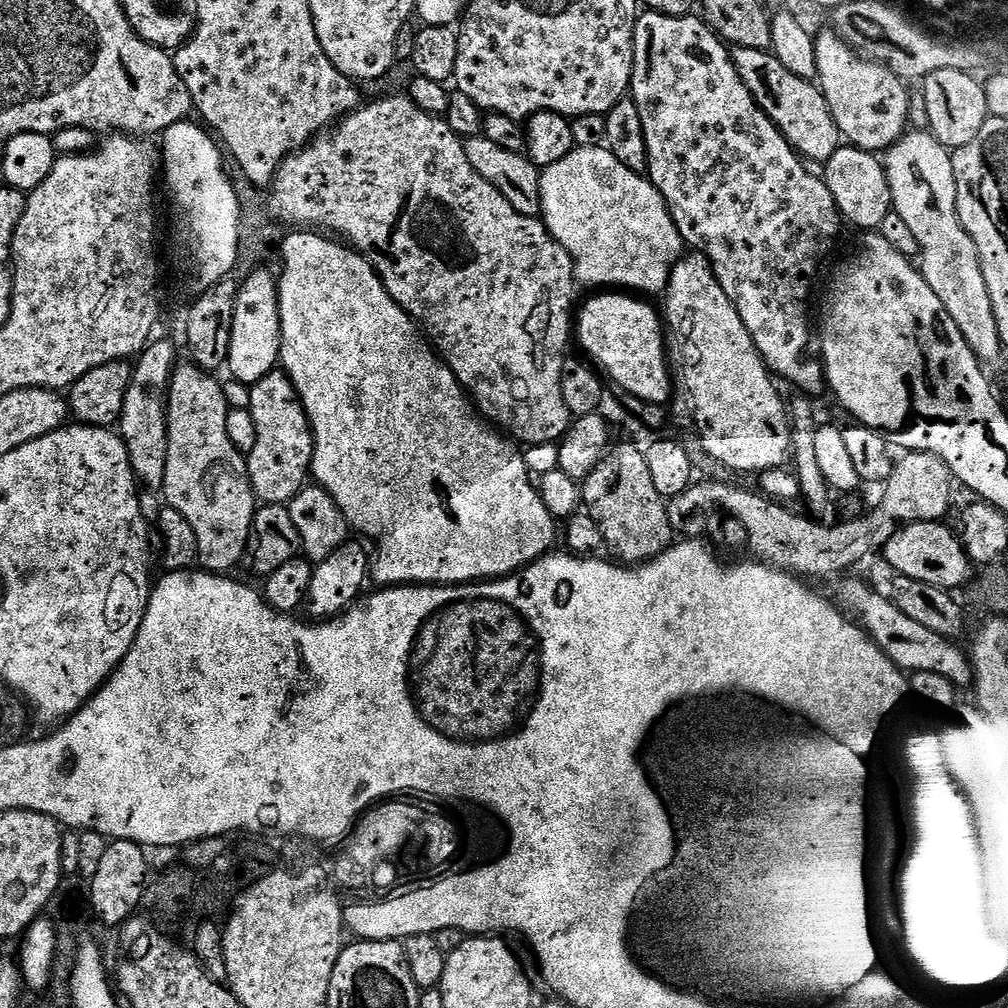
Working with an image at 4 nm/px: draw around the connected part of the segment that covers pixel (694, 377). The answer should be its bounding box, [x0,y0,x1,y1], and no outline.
[662,251,792,474]

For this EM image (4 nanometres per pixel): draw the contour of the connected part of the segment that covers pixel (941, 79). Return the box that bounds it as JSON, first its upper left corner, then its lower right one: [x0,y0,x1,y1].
[924,70,988,150]

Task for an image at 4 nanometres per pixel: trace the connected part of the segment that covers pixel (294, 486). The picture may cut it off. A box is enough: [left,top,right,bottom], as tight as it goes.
[246,370,312,505]

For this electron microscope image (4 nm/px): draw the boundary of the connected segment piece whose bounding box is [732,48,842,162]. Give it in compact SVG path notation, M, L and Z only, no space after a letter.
M749 48L735 49L732 61L742 78L742 82L750 90L755 98L757 106L763 110L774 122L774 126L788 140L788 145L803 159L816 159L827 162L837 150L842 147L842 137L834 118L830 114L830 106L826 102L823 92L813 81L806 78L798 78L798 74L790 74L782 62L768 50L750 50Z

